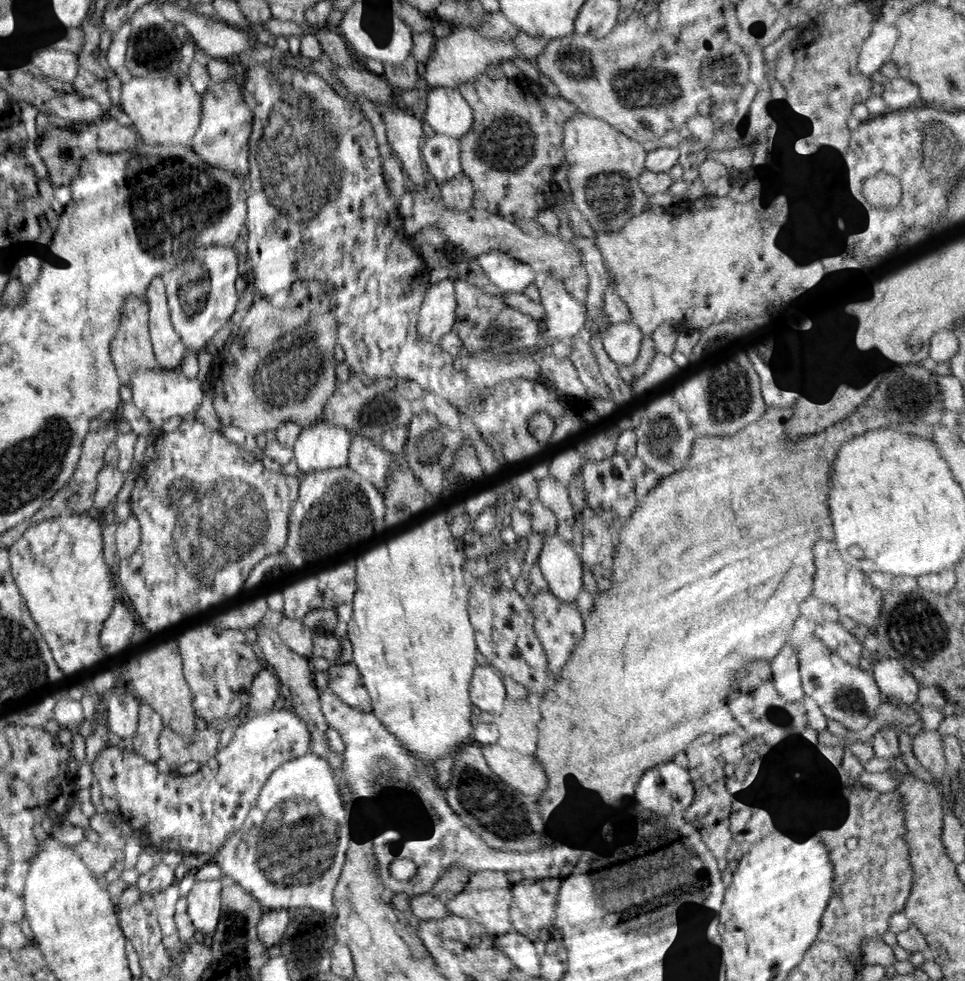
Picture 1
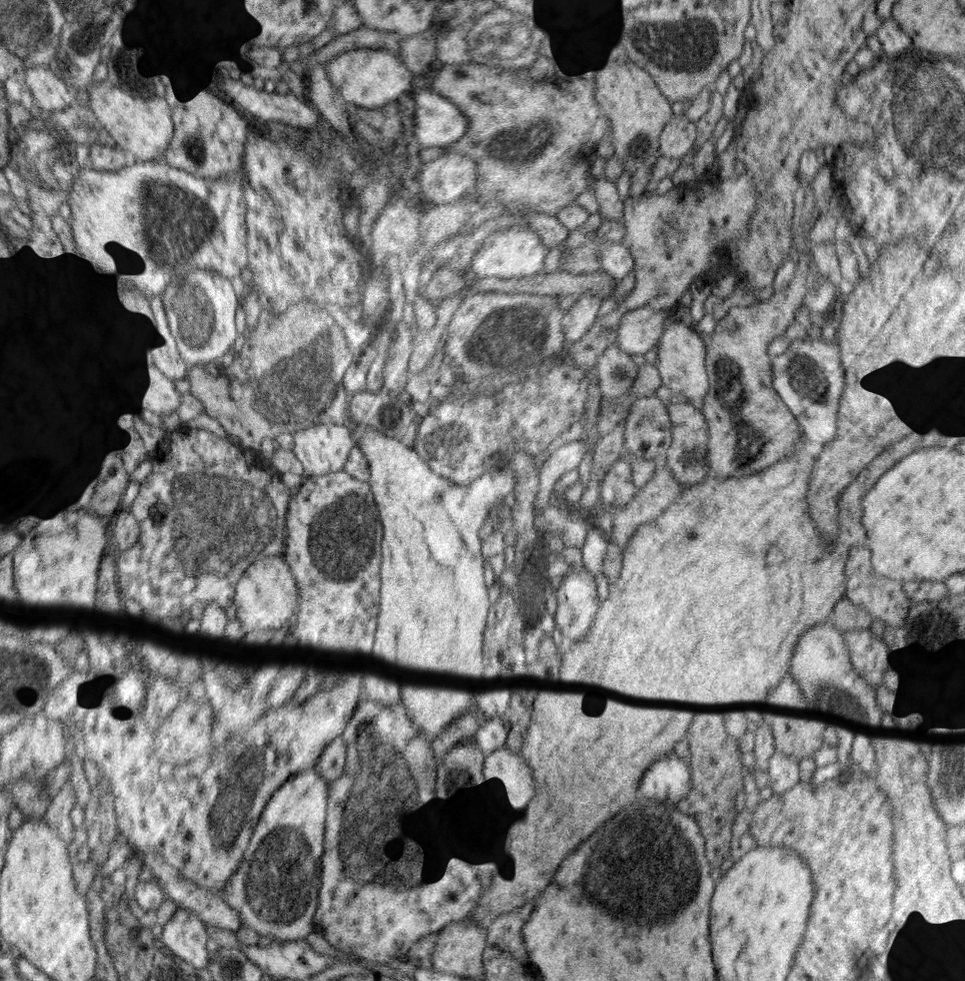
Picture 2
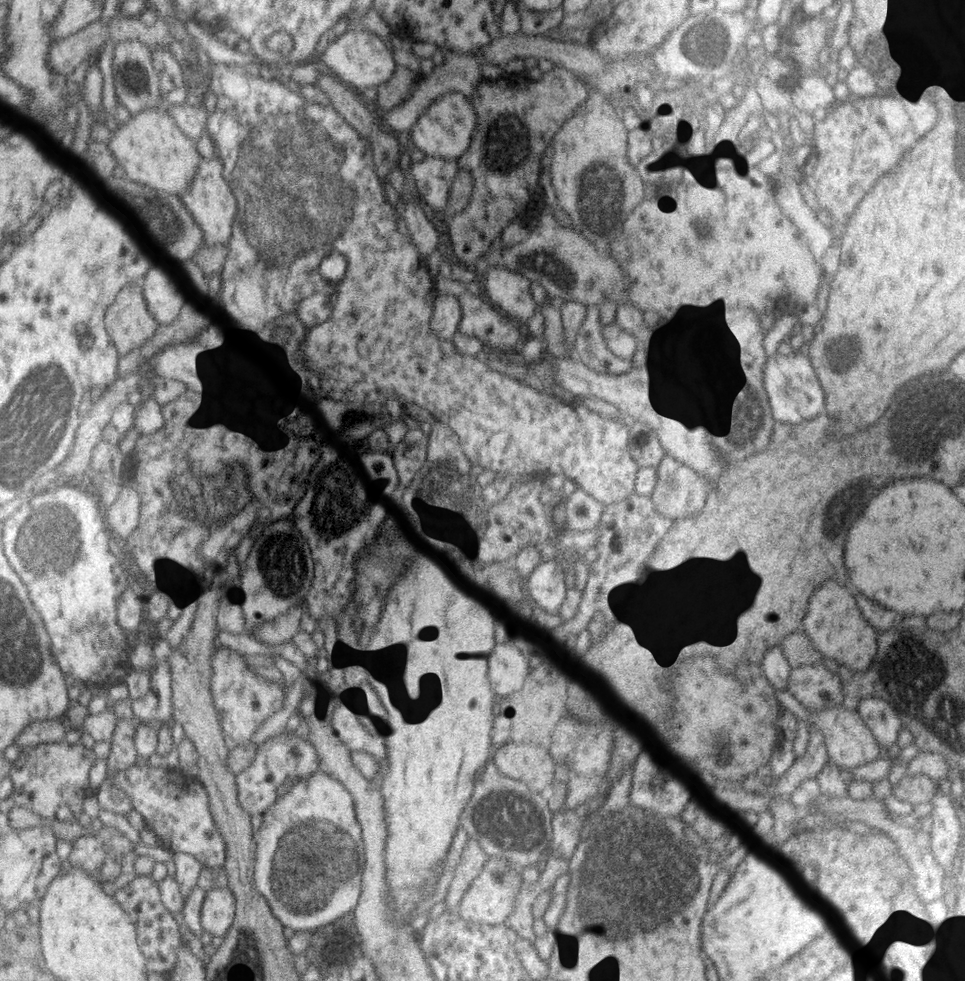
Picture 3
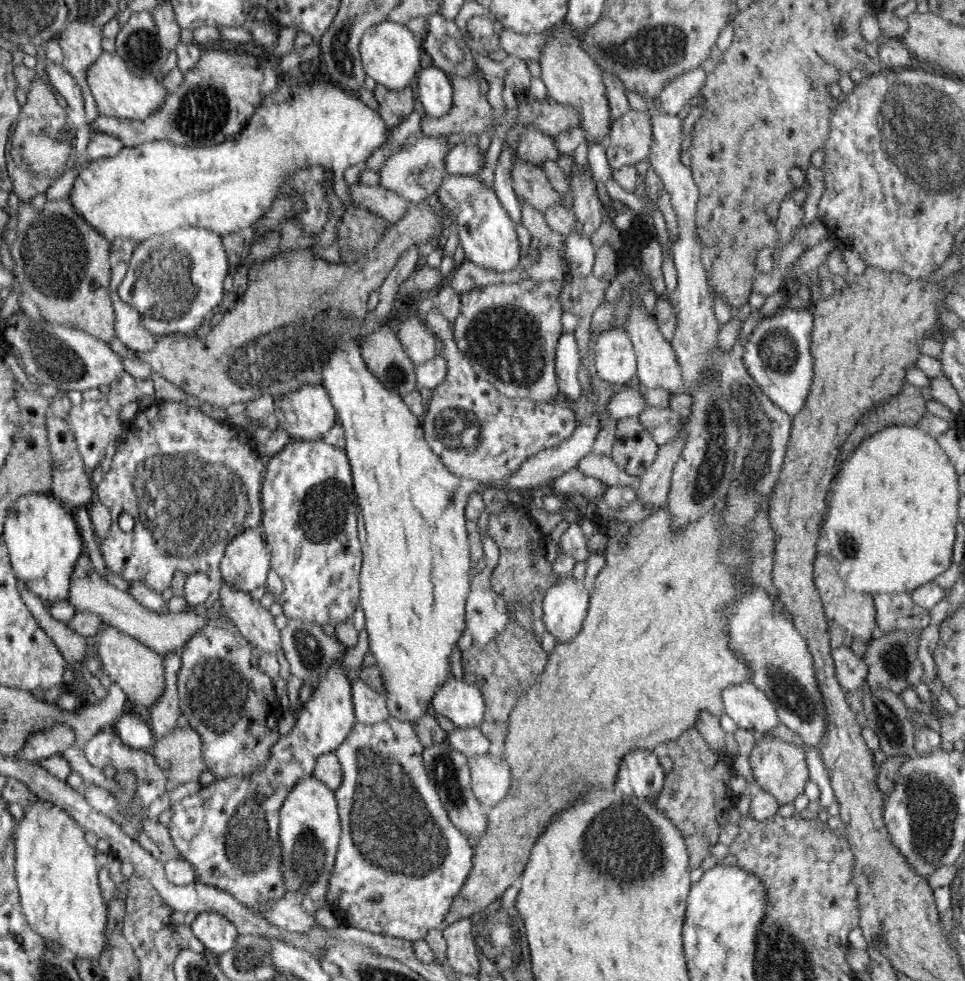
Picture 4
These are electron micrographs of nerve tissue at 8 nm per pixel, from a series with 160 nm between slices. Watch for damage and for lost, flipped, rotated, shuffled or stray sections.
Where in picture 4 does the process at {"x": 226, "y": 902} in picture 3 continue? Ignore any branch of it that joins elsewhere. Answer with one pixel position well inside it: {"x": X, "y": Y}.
{"x": 218, "y": 934}

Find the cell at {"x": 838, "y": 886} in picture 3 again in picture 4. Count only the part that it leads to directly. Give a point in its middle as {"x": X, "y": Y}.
{"x": 803, "y": 979}

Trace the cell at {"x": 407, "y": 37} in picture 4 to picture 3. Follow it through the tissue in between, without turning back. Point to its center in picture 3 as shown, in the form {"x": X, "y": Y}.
{"x": 358, "y": 55}

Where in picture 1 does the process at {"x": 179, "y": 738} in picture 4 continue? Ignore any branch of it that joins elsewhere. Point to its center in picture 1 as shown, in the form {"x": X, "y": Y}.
{"x": 204, "y": 745}

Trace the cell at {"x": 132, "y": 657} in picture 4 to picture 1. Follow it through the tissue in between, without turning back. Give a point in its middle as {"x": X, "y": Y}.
{"x": 154, "y": 664}

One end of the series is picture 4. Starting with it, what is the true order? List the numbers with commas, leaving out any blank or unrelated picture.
4, 2, 1, 3

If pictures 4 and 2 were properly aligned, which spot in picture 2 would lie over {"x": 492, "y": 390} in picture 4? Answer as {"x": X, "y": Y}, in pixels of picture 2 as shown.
{"x": 490, "y": 395}

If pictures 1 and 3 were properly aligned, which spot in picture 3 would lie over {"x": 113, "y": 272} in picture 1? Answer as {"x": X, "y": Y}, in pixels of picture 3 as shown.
{"x": 112, "y": 241}

